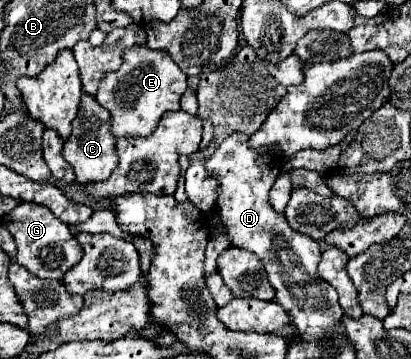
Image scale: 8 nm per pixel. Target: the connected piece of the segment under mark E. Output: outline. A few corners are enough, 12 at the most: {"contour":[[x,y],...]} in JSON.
{"contour":[[125,50],[95,94],[113,136],[145,136],[181,110],[169,52]]}

